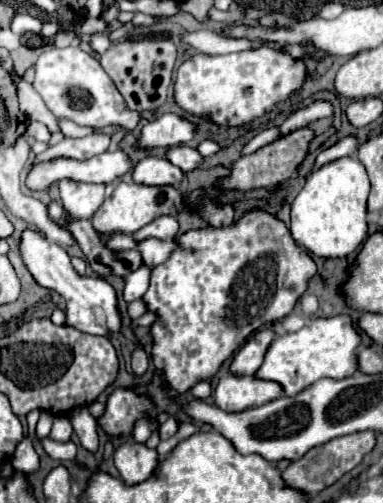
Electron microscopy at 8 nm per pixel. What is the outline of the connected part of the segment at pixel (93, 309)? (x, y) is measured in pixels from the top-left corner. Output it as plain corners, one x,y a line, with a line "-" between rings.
25,230
21,236
19,252
21,252
25,266
33,274
33,278
41,286
55,290
61,298
65,298
65,302
67,302
67,312
65,312
67,326
73,326
81,332
97,334
97,336
109,336
109,334
117,334
121,330
121,314
117,308
117,296
115,296
113,286
107,284
103,278
79,276
73,270
73,266
69,262
69,254
65,252
65,248
61,248
55,242
49,242
47,238
39,236
33,230

